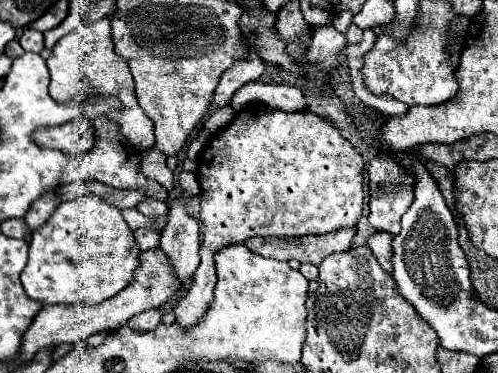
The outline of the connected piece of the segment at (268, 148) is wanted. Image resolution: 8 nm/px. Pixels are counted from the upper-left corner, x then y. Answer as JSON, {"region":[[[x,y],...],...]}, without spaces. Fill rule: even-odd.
{"region":[[[252,102],[236,114],[236,118],[210,138],[198,158],[198,184],[200,184],[200,220],[202,220],[202,246],[200,266],[192,286],[182,294],[174,306],[176,322],[184,328],[194,326],[196,320],[206,312],[212,290],[216,284],[214,252],[226,244],[246,242],[254,236],[276,236],[276,238],[298,238],[298,236],[320,236],[332,230],[356,226],[362,216],[362,168],[364,160],[354,146],[330,126],[324,118],[312,112],[282,112],[268,108],[266,104]]]}

